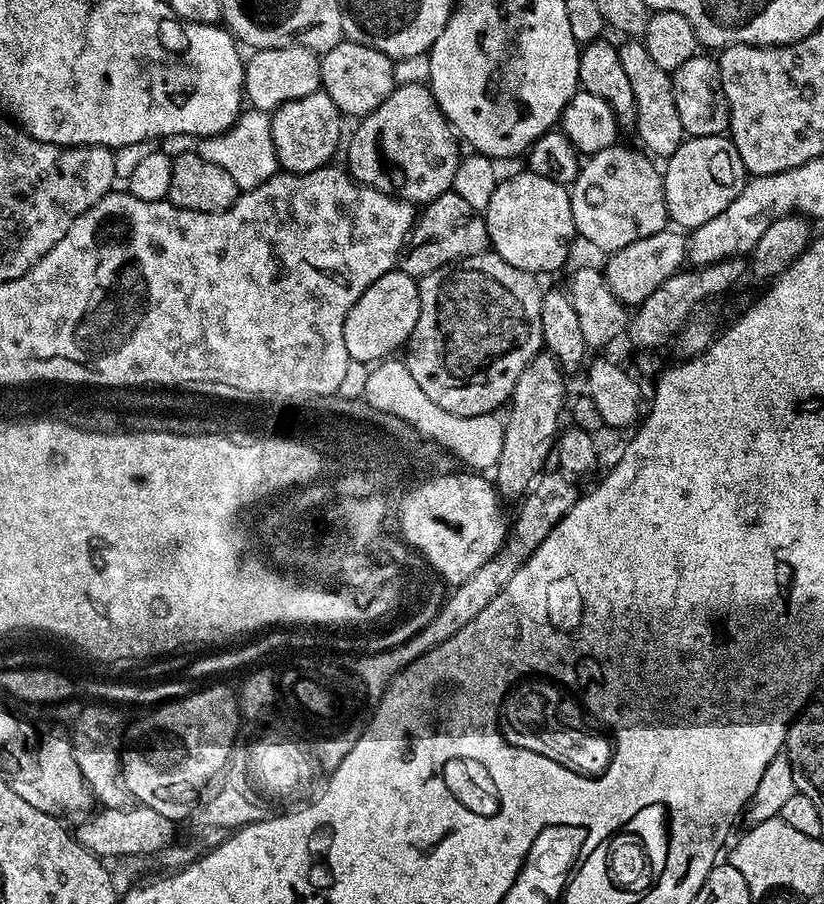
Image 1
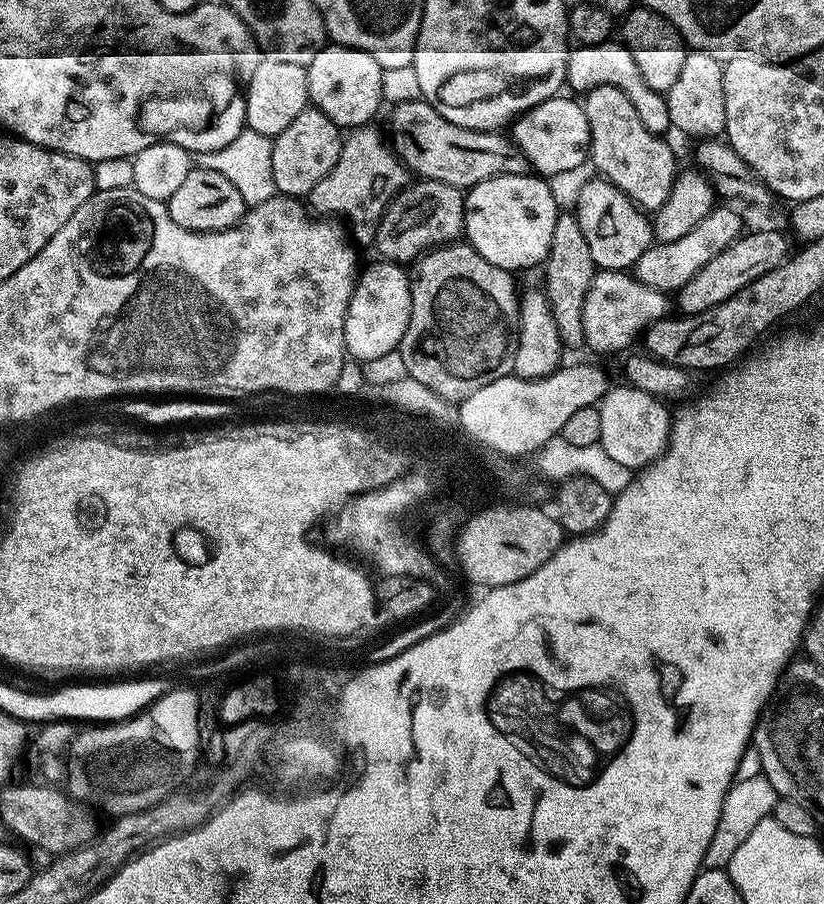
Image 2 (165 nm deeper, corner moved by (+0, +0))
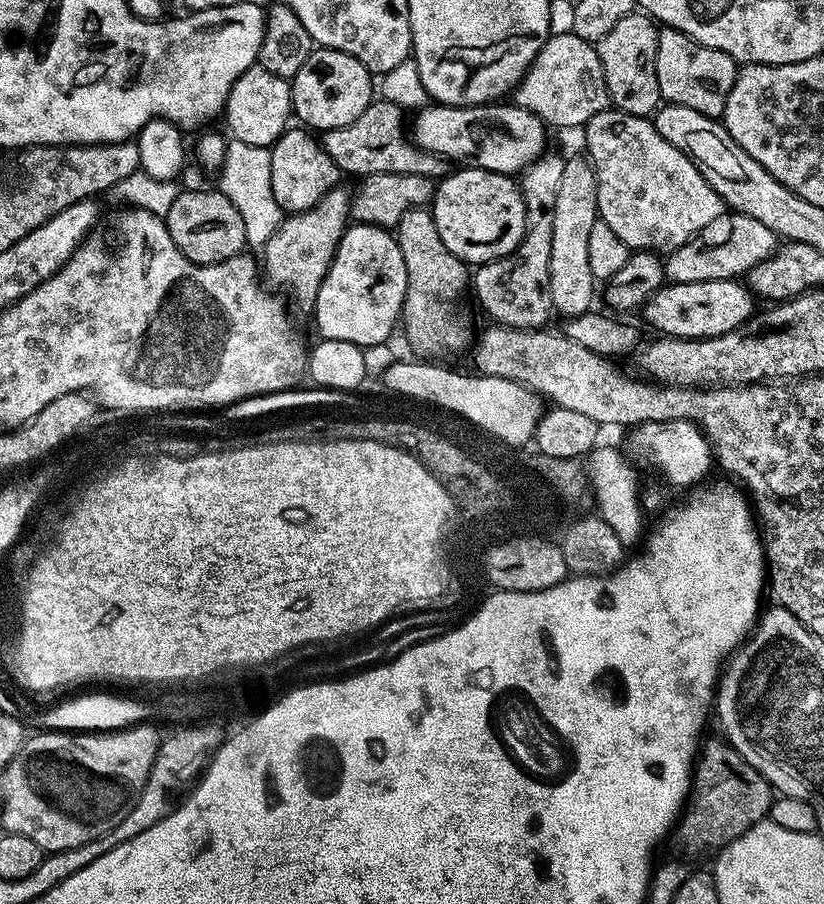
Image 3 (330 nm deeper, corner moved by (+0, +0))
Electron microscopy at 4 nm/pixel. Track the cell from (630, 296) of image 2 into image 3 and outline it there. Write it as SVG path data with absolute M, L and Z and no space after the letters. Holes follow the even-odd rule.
M739 279L690 282L689 284L669 283L657 289L646 301L642 307L642 314L645 322L661 337L679 336L682 340L713 340L716 336L744 327L753 318L752 300L754 301L754 296L747 283Z

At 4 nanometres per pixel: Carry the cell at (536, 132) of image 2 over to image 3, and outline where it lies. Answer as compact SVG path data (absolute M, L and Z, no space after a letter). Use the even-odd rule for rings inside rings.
M435 102L429 103L427 106L419 109L415 113L416 121L411 121L410 124L410 136L411 139L418 145L422 150L432 152L436 156L444 157L445 161L452 162L457 160L455 163L460 166L475 166L478 168L485 168L491 172L500 172L503 176L512 176L513 174L523 173L525 168L529 168L530 165L539 157L545 155L546 148L544 143L547 142L549 133L546 131L546 125L543 120L538 119L534 114L530 114L530 110L525 108L519 108L514 102L493 102L491 104L475 104L474 106L450 106L449 104L437 104Z

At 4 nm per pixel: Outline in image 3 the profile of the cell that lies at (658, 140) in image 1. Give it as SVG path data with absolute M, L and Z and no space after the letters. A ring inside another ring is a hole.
M572 32L549 35L542 50L516 85L514 103L519 108L530 110L530 114L543 120L549 129L579 129L587 124L591 116L605 111L609 107L610 97L595 43L578 38Z

